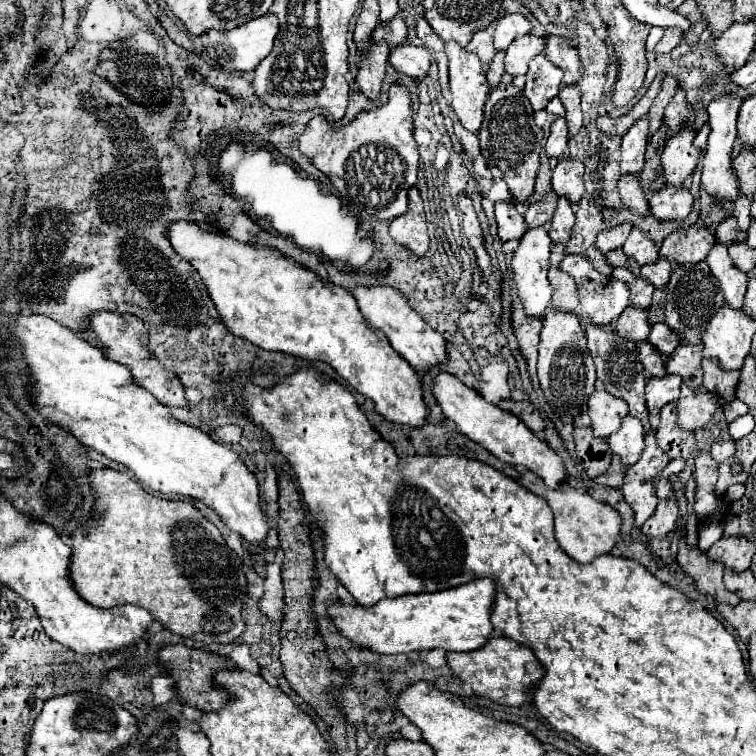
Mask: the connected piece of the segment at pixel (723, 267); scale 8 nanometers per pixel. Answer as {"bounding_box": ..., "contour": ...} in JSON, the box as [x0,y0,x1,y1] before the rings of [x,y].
{"bounding_box":[706,244,748,308],"contour":[[[714,244],[714,248],[706,256],[706,262],[712,274],[718,278],[726,302],[734,308],[742,308],[748,276],[746,272],[734,266],[732,258],[728,256],[728,248],[724,244]]]}

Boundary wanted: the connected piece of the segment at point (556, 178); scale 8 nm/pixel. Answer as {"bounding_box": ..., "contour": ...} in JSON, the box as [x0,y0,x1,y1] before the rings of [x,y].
{"bounding_box":[552,158,584,202],"contour":[[[560,158],[552,172],[552,188],[558,196],[578,202],[584,194],[584,164],[576,158]]]}

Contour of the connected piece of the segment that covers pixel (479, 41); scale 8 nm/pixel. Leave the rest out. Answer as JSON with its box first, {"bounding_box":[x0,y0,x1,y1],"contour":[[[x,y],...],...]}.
{"bounding_box":[466,20,496,72],"contour":[[[496,20],[490,24],[490,28],[486,28],[486,30],[478,32],[478,34],[474,34],[474,38],[470,40],[470,44],[466,46],[466,50],[474,52],[474,54],[482,60],[482,64],[484,64],[484,72],[488,70],[490,60],[492,60],[492,56],[494,56],[494,52],[496,52],[494,44],[492,44],[492,34],[494,34],[494,28],[496,28]]]}

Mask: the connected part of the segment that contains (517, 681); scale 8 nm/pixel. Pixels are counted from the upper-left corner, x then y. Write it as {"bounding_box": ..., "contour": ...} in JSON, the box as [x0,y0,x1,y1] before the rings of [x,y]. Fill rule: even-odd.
{"bounding_box":[448,636,544,706],"contour":[[[504,636],[490,638],[478,652],[448,652],[448,666],[462,682],[472,686],[472,692],[476,696],[490,698],[492,702],[506,706],[530,704],[534,686],[544,676],[544,666],[536,660],[532,650]]]}

